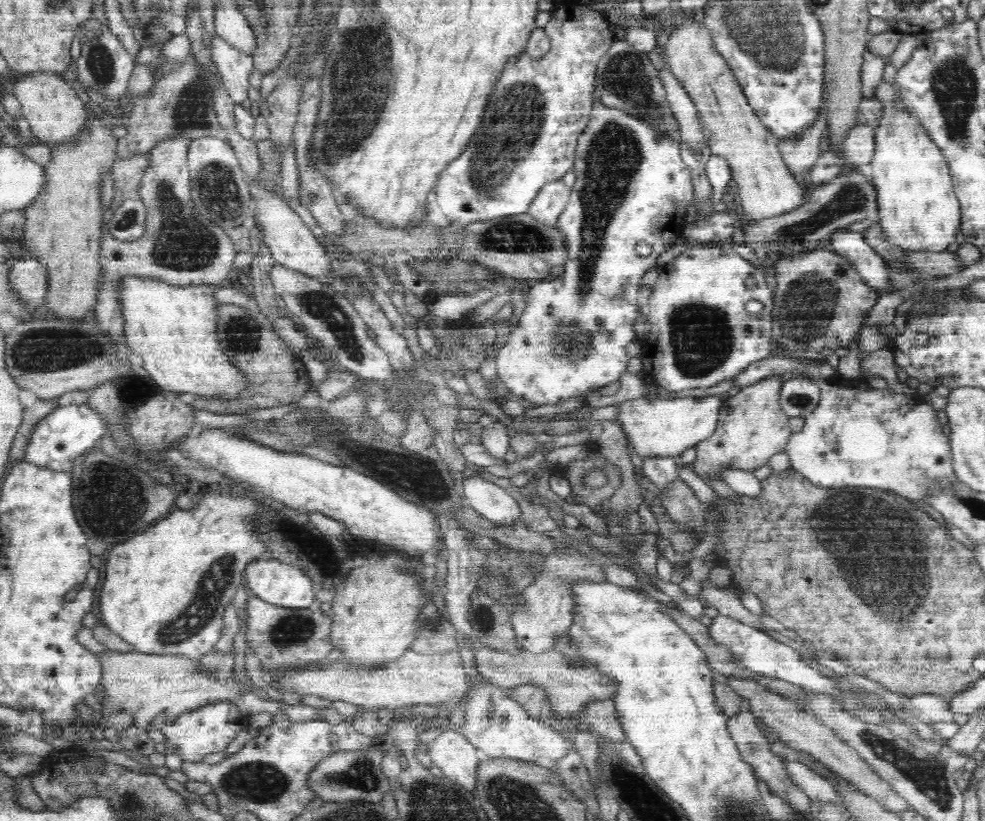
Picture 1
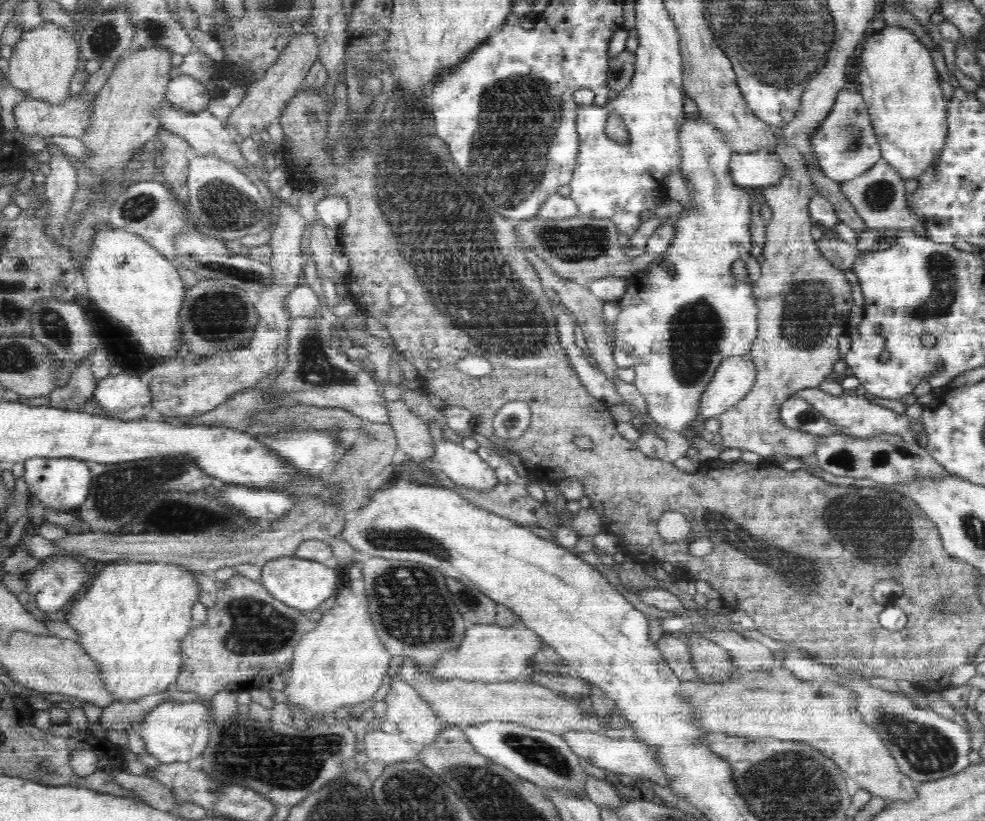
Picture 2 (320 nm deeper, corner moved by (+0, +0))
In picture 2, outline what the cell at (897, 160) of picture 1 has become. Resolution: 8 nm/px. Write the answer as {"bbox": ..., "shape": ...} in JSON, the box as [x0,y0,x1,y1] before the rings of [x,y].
{"bbox":[857,26,949,178],"shape":[[[886,26],[875,31],[860,47],[860,60],[861,83],[857,89],[870,113],[870,124],[878,137],[882,159],[894,166],[902,178],[920,178],[924,170],[932,164],[934,152],[942,150],[945,145],[949,129],[946,97],[942,95],[929,48],[924,46],[912,31],[900,26]]]}

